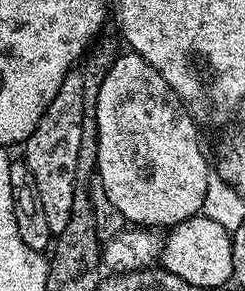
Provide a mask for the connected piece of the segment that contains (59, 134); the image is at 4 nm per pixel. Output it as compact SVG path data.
M73 70L65 75L62 86L56 89L54 102L46 106L34 134L22 145L22 161L33 174L37 182L39 201L42 202L43 213L46 214L47 225L52 234L66 230L66 222L70 222L70 206L74 206L74 186L76 185L76 167L78 166L78 146L82 146L82 98L84 97L84 77Z

